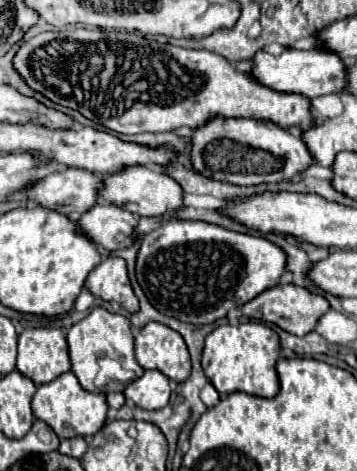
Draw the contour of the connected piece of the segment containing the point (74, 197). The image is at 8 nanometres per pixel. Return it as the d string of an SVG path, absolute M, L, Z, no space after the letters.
M66 168L40 178L26 190L28 198L34 198L40 206L68 214L72 221L88 212L98 202L98 190L102 188L102 176L82 168Z

